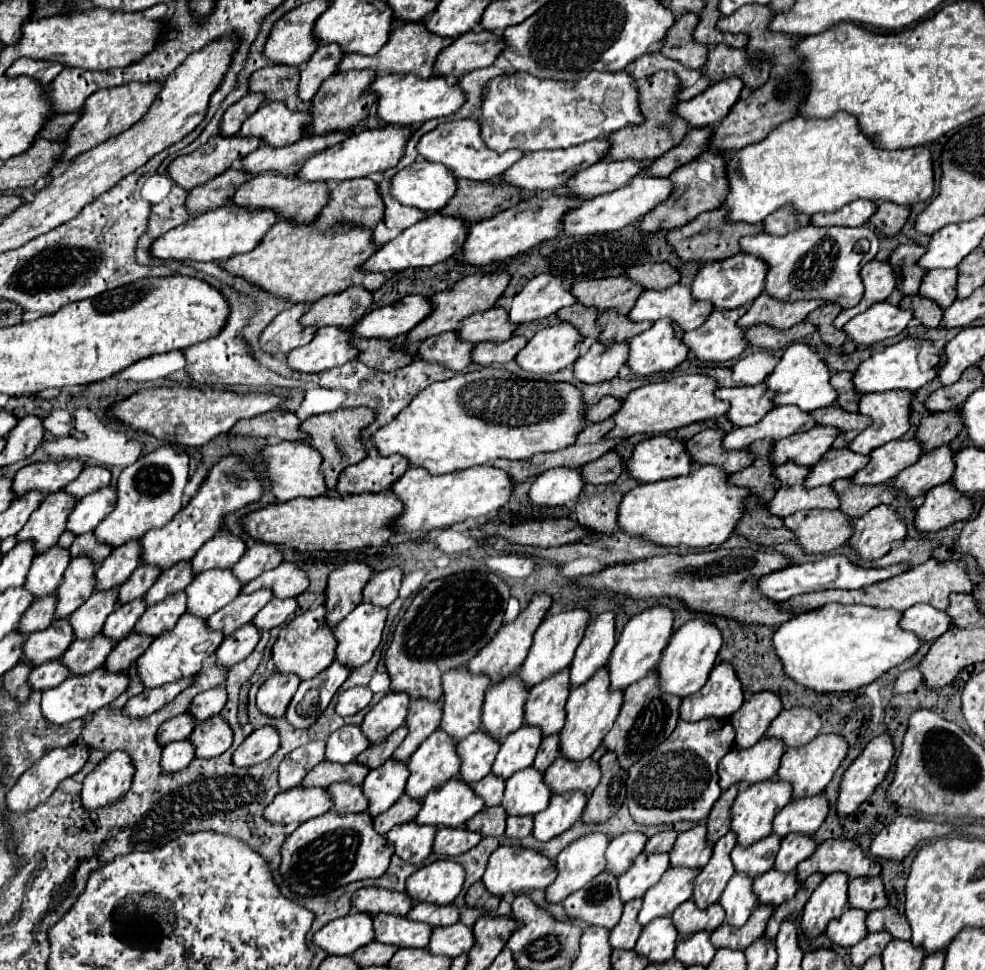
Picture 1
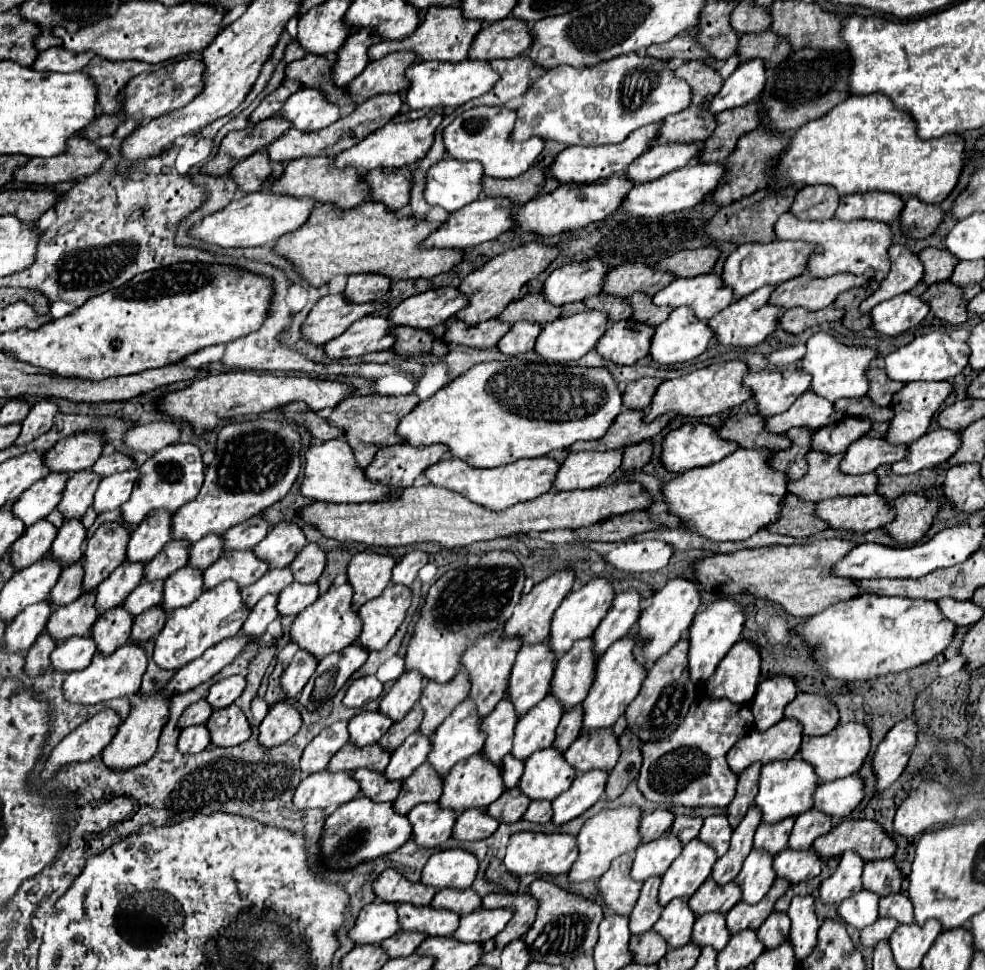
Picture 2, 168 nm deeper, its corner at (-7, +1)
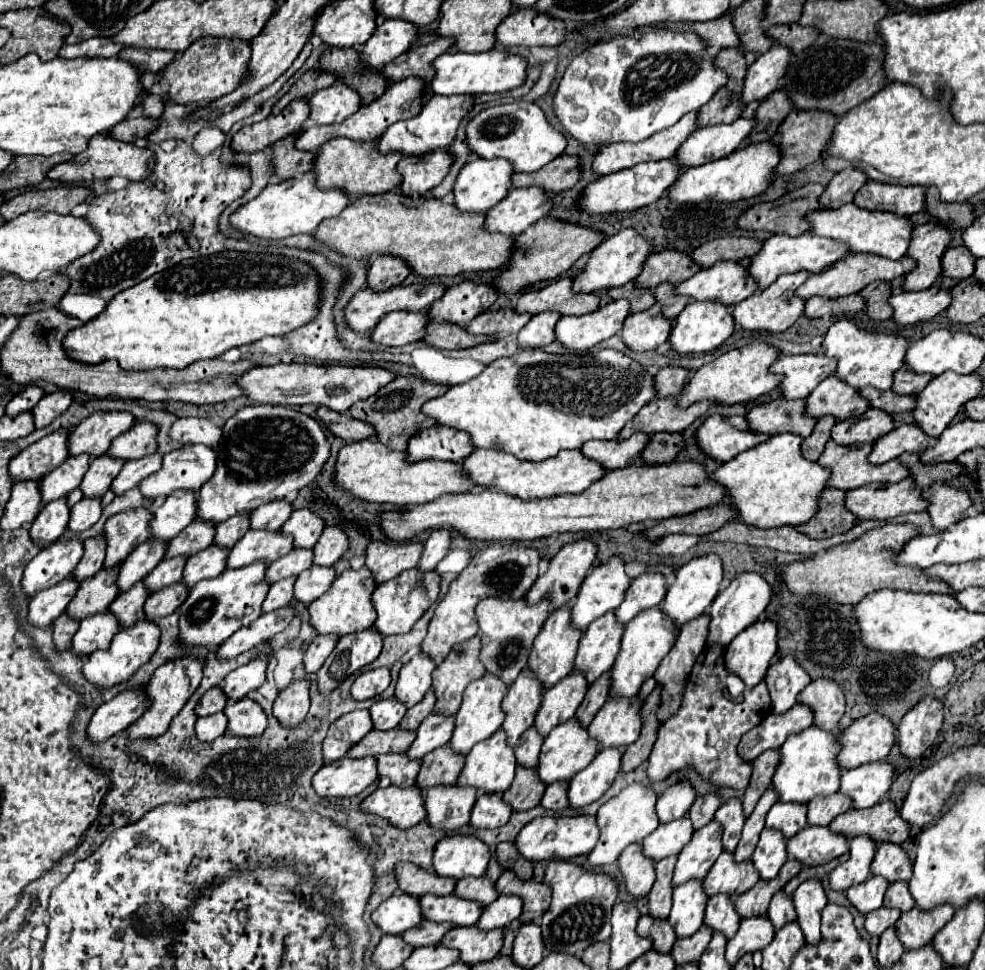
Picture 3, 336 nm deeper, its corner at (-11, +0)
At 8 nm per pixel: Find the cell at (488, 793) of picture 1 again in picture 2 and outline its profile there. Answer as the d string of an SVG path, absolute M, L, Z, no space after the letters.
M506 755L502 759L502 781L504 781L504 789L514 789L522 777L522 761Z

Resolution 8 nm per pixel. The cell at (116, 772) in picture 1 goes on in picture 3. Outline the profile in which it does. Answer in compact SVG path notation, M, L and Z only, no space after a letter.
M198 656L174 658L174 660L168 660L166 664L162 664L160 668L156 668L150 684L146 686L148 698L152 700L152 710L146 710L146 714L142 714L142 718L138 718L126 730L128 738L134 738L134 740L136 738L154 738L158 734L164 734L168 730L168 724L172 722L172 718L182 710L182 706L188 702L188 698L198 688L200 680L202 680L202 668L204 668L204 660Z

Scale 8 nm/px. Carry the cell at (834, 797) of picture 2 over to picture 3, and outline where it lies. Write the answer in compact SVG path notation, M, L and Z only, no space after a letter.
M888 760L868 762L842 774L840 792L852 798L852 808L870 808L888 794L894 772L896 768Z

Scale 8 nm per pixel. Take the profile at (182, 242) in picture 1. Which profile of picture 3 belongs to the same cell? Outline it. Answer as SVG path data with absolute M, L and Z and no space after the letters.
M306 172L306 174L300 174L296 178L282 180L278 184L268 184L260 192L260 196L256 196L248 204L240 206L230 216L230 222L238 230L254 234L258 238L280 240L280 238L286 238L286 236L292 236L292 234L312 234L312 232L316 232L316 228L322 220L338 216L344 210L344 206L348 206L348 202L350 202L350 196L346 194L346 190L318 188L316 186L316 174Z

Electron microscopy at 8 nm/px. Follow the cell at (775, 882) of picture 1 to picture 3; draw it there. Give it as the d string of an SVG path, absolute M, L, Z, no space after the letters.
M806 826L788 840L788 858L804 862L804 866L826 864L832 858L842 856L844 852L848 852L848 838L842 834L834 834L828 826Z

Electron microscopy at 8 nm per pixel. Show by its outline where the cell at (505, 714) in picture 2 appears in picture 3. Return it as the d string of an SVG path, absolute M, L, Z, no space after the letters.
M524 668L514 680L514 684L508 688L508 694L502 702L506 712L502 728L508 734L510 746L514 746L518 736L534 724L540 704L542 704L542 682L528 668Z

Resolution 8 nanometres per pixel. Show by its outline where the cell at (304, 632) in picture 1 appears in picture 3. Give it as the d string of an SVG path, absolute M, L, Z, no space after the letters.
M362 566L360 570L344 570L334 584L330 586L328 592L324 592L318 600L314 600L308 606L310 612L310 624L316 628L318 634L350 634L350 632L358 632L358 630L366 630L370 626L374 626L374 618L376 618L376 610L372 606L372 592L376 590L376 582L372 572Z

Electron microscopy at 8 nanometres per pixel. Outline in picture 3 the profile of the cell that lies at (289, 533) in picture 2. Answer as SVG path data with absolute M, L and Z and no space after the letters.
M308 508L294 510L292 516L282 526L282 532L290 534L294 538L294 546L298 548L312 548L318 542L322 530L324 520Z

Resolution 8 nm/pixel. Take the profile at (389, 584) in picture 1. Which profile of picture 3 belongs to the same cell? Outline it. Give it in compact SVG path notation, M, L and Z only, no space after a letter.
M444 528L434 530L430 534L430 538L424 542L424 552L422 552L422 558L418 562L418 568L420 570L432 570L432 568L436 568L436 564L448 554L450 540L452 540L450 530L444 530Z

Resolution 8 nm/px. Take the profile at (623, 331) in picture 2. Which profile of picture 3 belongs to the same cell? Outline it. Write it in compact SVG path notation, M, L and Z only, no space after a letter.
M654 304L652 308L630 314L626 318L622 328L622 340L634 352L656 350L660 344L668 340L670 330L672 330L672 320L662 314L660 304Z

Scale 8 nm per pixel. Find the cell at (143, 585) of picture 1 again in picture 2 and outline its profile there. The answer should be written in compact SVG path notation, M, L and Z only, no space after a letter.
M174 541L166 543L166 549L158 553L152 561L144 565L144 579L146 581L164 581L174 571L186 565L190 545L174 545Z

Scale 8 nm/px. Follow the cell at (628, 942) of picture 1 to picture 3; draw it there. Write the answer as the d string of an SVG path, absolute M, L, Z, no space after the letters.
M676 856L662 858L662 862L656 864L656 882L648 894L650 900L650 914L654 918L668 918L672 908L672 872L674 872Z

